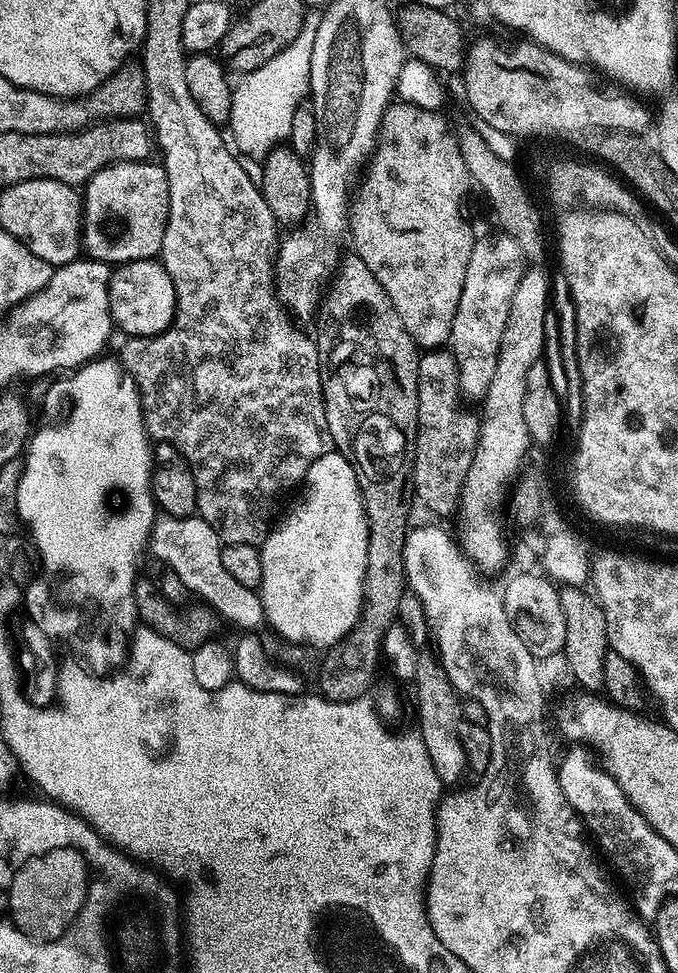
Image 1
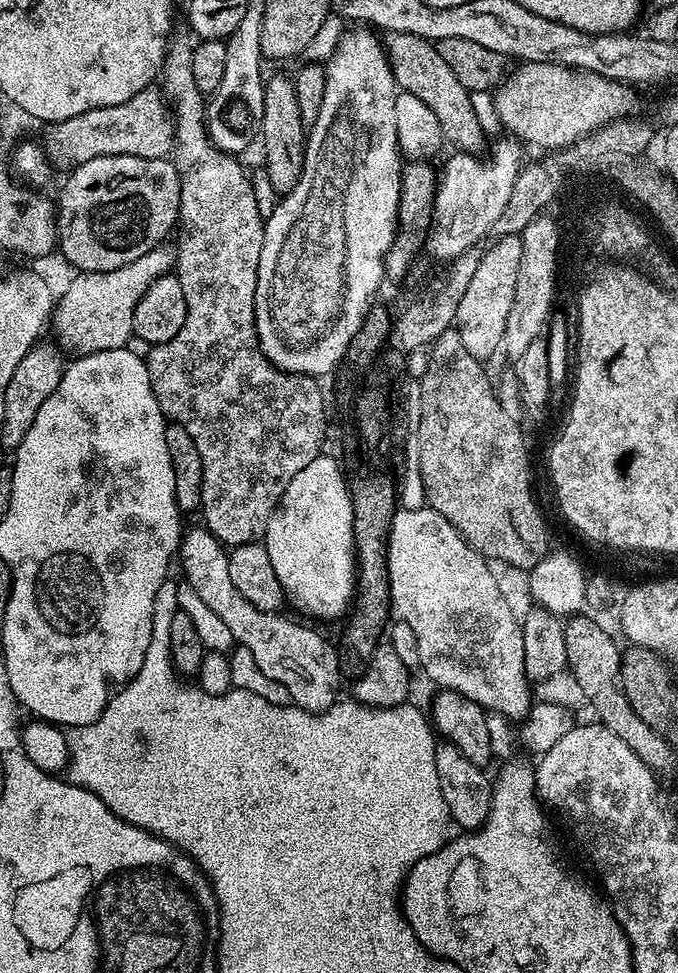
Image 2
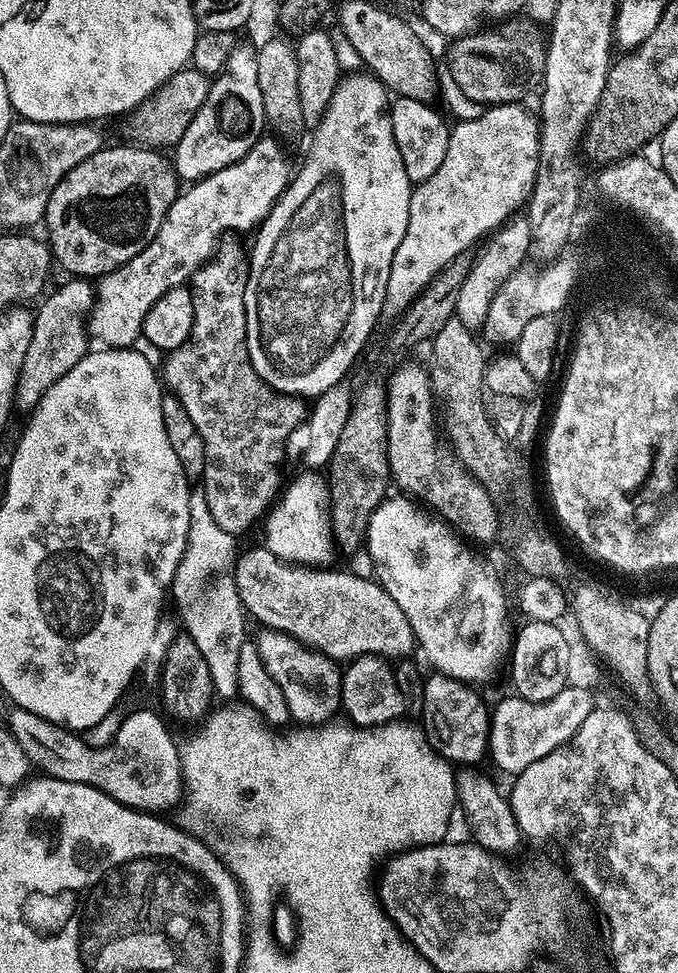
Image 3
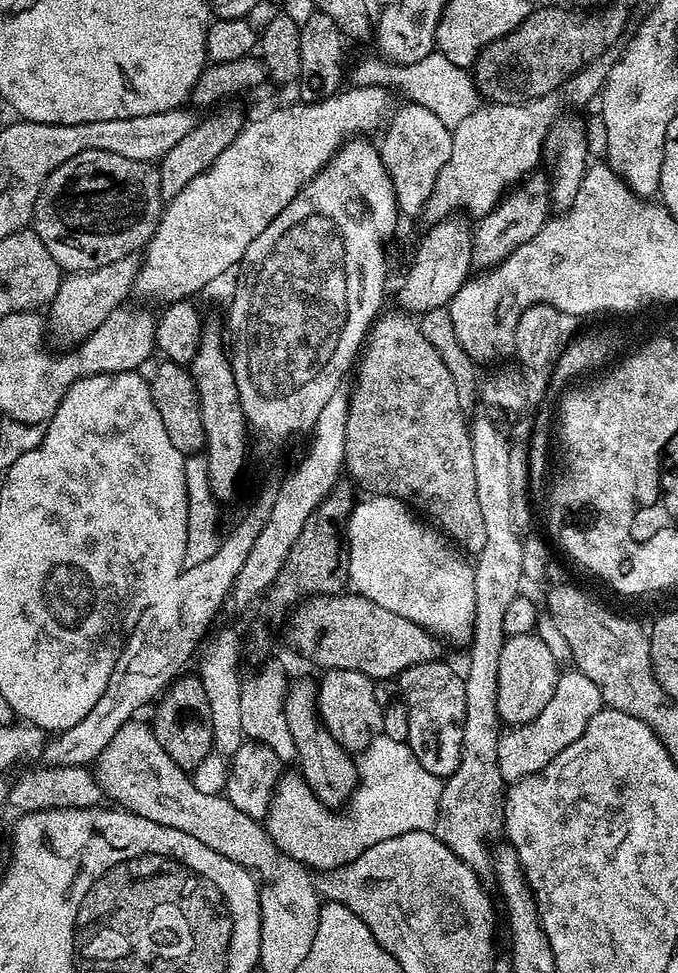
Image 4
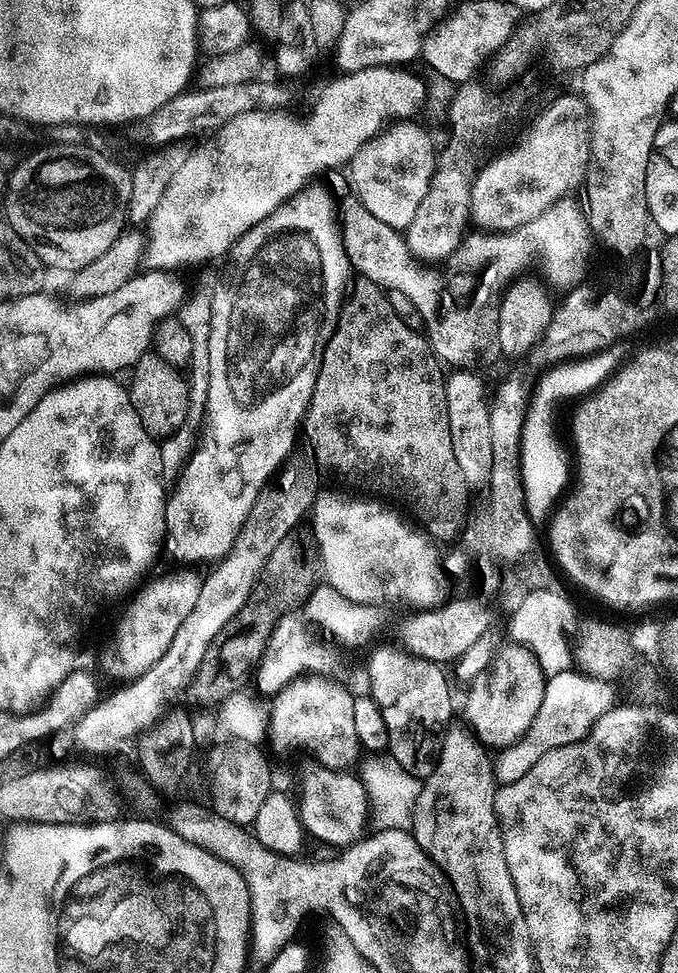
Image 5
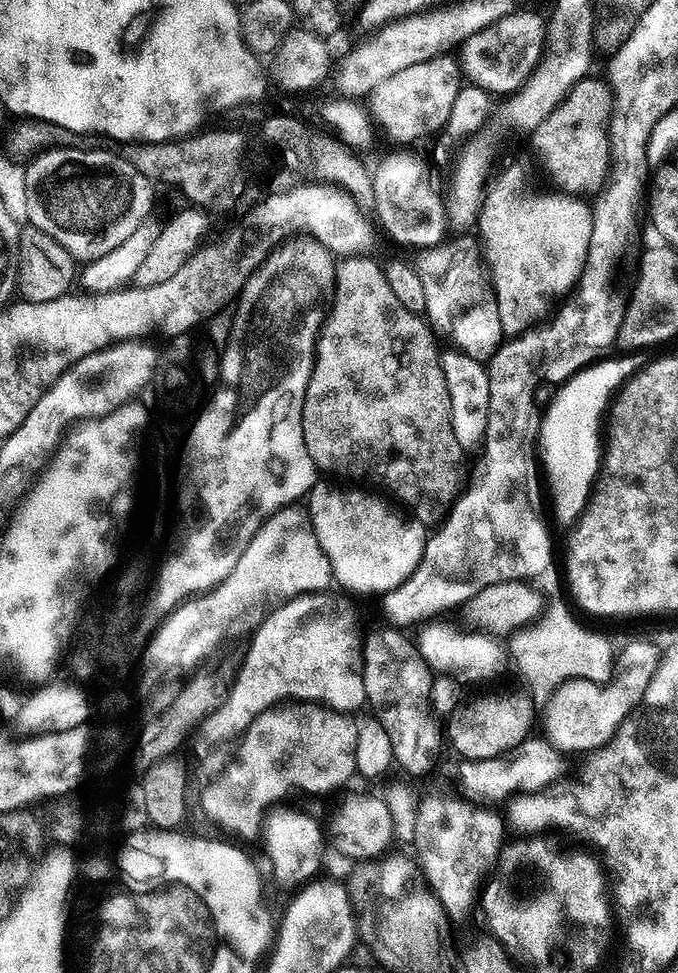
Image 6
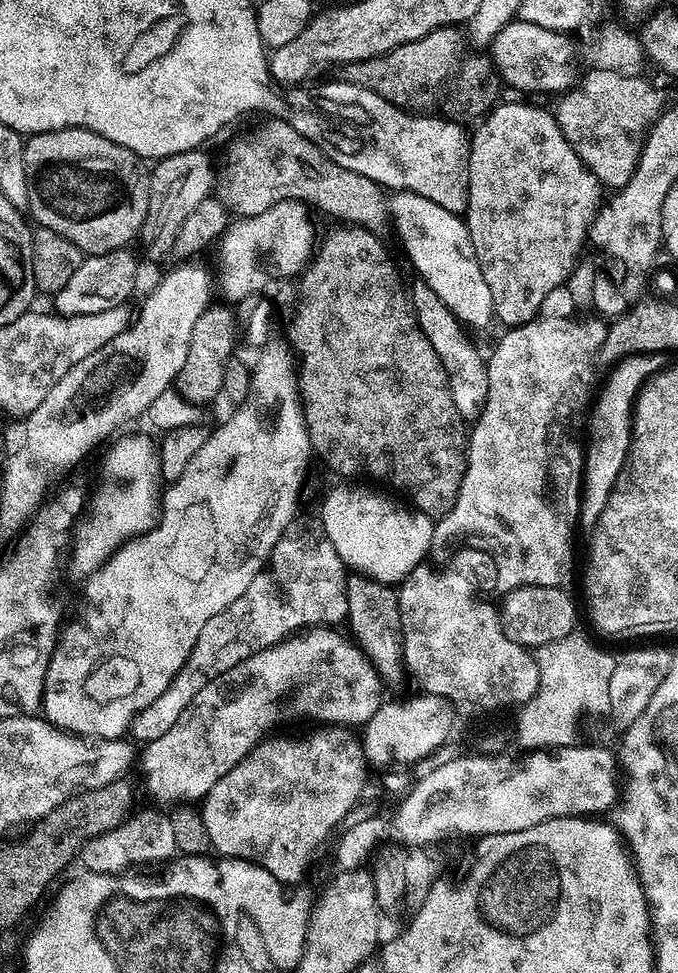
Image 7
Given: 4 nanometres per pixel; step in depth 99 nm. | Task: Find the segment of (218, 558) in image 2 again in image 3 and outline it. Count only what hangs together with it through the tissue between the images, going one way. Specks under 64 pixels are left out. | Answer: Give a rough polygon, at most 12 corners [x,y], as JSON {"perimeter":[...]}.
{"perimeter":[[267,629],[255,648],[289,719],[323,727],[341,707],[339,665]]}

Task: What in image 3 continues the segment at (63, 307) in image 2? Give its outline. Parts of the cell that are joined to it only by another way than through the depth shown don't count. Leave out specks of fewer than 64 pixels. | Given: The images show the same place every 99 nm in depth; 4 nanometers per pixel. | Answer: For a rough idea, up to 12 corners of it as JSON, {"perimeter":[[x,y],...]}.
{"perimeter":[[264,134],[185,187],[159,234],[99,277],[88,335],[133,347],[150,308],[259,229],[294,164]]}

